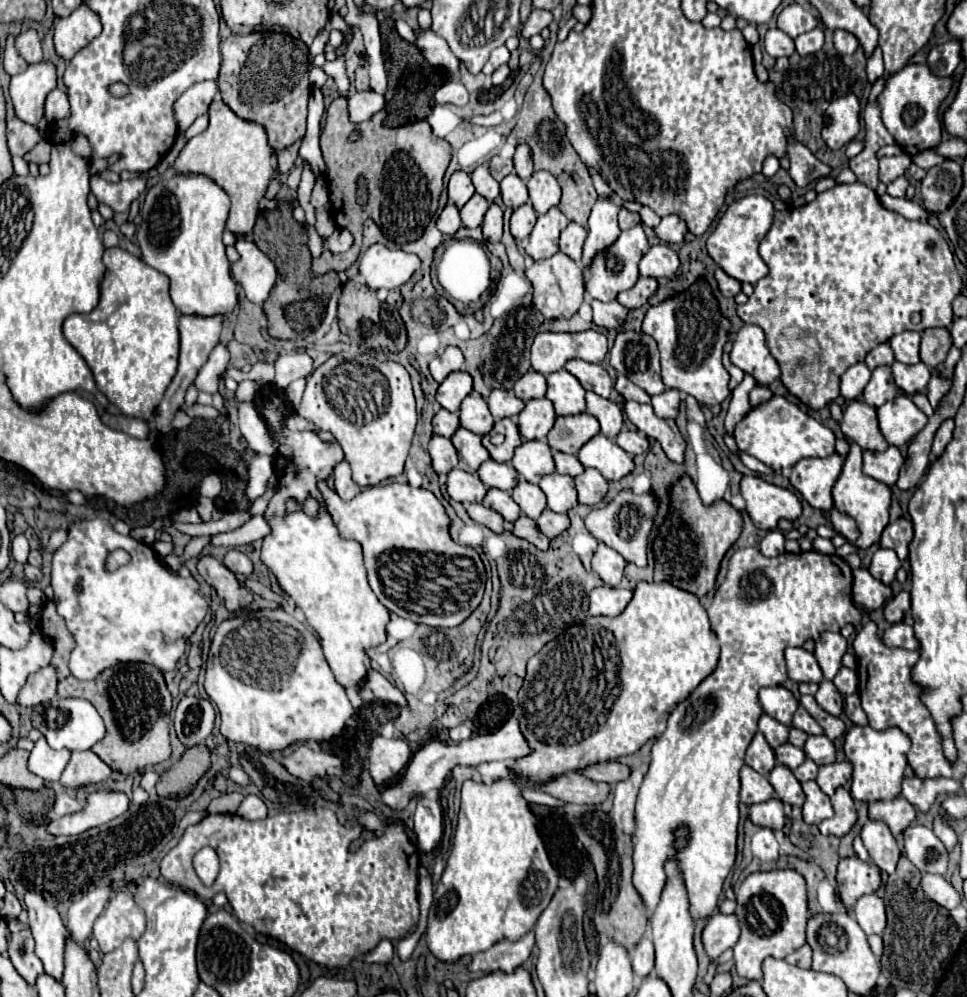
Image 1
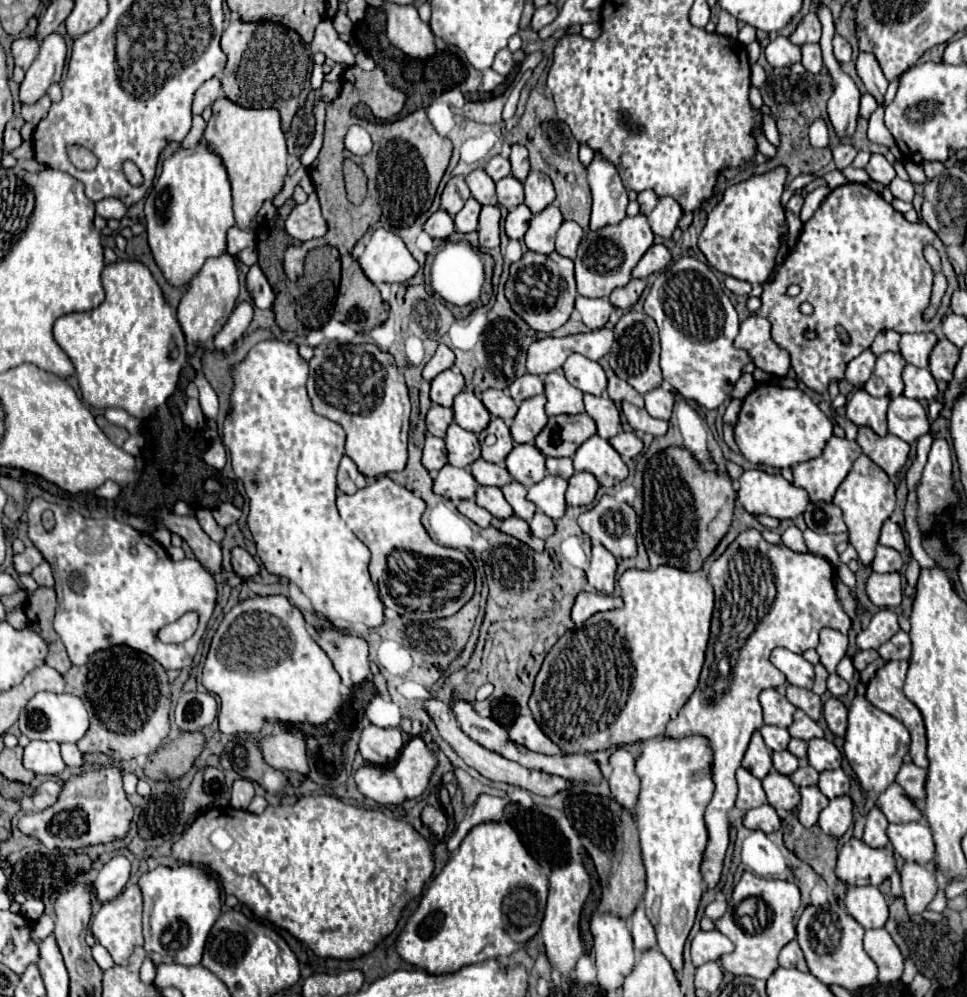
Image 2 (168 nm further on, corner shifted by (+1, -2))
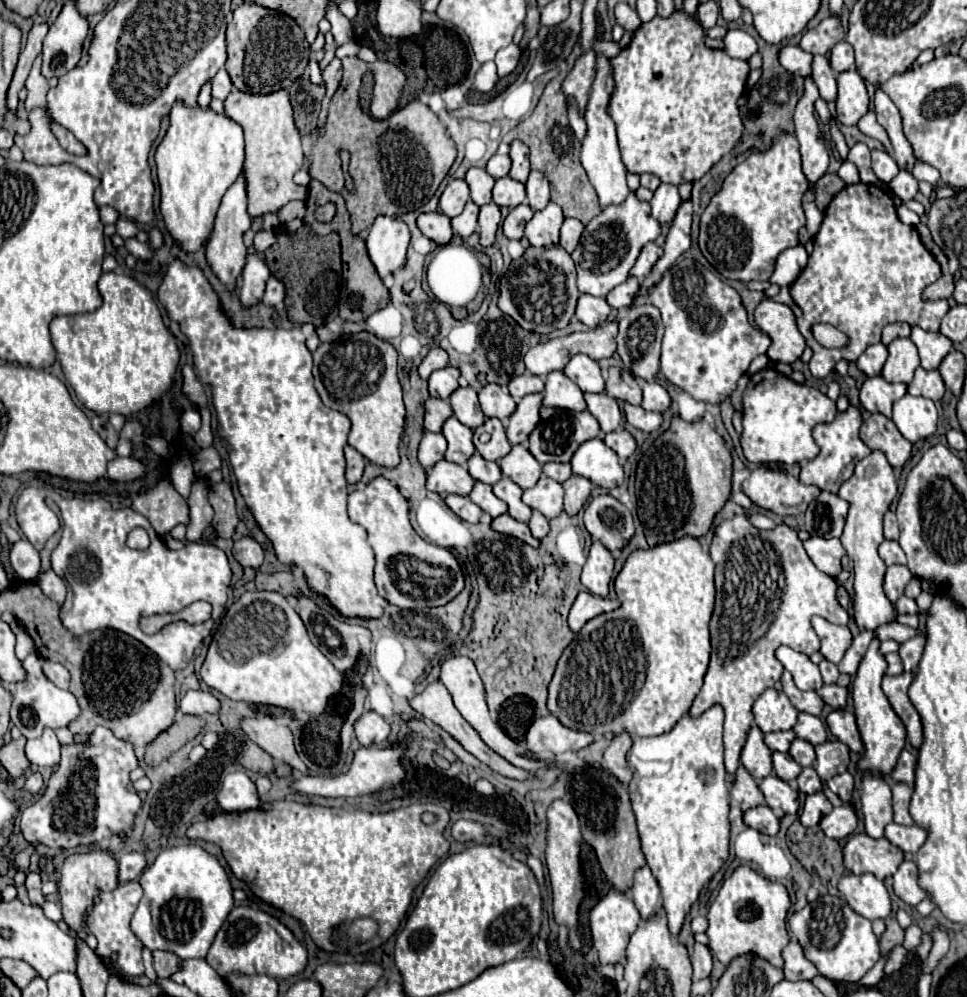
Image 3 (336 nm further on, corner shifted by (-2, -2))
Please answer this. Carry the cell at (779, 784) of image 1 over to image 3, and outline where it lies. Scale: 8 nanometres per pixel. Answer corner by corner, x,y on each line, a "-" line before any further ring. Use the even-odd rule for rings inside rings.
766,776
760,782
760,790
766,798
766,804
774,810
774,812
782,812
782,814
796,814
798,812
798,792
796,788
792,788
788,782
780,780
778,776

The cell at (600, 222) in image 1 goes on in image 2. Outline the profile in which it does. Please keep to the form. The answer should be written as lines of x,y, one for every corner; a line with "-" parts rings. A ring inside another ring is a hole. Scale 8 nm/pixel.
595,152
587,166
587,180
593,194
591,230
599,230
607,224
619,224
625,218
629,198
617,168
601,152

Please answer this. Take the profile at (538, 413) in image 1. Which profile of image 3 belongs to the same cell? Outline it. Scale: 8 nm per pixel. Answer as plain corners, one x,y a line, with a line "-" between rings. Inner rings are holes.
542,394
524,396
518,402
518,408
510,416
508,426
506,426
510,444
522,444
528,440
528,436
540,422
540,408
542,408

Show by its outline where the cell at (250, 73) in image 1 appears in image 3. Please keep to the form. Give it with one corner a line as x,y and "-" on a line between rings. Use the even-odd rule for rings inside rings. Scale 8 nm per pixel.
244,2
234,10
234,18
226,30
226,44
226,72
230,74
234,88
248,94
288,90
298,78
302,78
310,60
310,44
306,42
302,28
290,16
250,2

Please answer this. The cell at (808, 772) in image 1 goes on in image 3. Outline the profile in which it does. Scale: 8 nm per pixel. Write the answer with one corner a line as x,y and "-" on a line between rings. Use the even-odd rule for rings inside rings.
802,768
802,772
800,772
800,776
796,778
796,782
798,782
798,790
804,792
804,794
822,790
822,780
820,780
820,776
816,774
814,768

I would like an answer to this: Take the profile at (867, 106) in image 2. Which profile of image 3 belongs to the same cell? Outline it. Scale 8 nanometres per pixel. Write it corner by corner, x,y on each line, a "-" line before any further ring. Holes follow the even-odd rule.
868,110
868,114
864,114
864,118
860,118
860,122
858,122
858,128
860,128
860,130
866,134
866,136
880,140
880,142
884,144
886,152
888,152
890,156
894,156
892,142
890,142
890,138
888,138
886,130
884,130
884,128
878,124
878,120
876,120
876,112
874,112
874,110

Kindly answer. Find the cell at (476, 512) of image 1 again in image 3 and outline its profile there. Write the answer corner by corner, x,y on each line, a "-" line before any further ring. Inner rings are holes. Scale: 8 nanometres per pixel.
448,494
444,496
444,502
450,506
450,510
454,510
462,520
466,522
480,522
480,516
482,516
482,508
478,504
474,504
470,498
466,496
454,496
454,494

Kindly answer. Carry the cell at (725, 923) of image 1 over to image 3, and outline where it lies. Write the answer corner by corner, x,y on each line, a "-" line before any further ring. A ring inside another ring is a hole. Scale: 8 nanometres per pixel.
694,944
694,956
692,956
692,966
694,966
694,980
706,978
712,972
712,952
704,944

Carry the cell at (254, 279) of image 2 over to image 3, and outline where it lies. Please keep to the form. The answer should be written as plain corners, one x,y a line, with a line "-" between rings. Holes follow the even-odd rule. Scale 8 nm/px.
274,276
268,278
266,282
266,294
262,298
262,304
266,306
276,306
284,300
284,284
280,280
276,280

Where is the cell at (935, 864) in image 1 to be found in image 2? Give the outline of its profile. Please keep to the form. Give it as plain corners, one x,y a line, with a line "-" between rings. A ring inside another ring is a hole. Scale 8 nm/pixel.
907,822
907,824
889,824
887,828
889,842
893,850
907,862
917,862
921,866
931,866
935,856
935,844
931,828
925,822

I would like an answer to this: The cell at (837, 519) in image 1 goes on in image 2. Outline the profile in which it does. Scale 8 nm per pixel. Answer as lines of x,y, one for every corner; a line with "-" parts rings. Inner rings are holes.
811,502
805,510
805,524
817,534
837,534
837,532
847,532
847,526
843,522
841,508
835,504
825,504
825,502

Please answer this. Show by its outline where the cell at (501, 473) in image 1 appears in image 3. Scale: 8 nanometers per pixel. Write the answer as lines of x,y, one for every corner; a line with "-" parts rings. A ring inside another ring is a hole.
474,454
468,460
468,472
474,480
484,482
484,484
496,484
502,480
502,470
496,462
488,462
484,460
480,454

